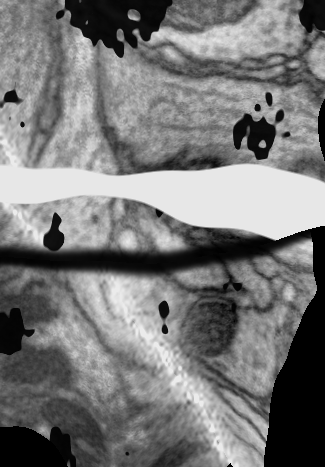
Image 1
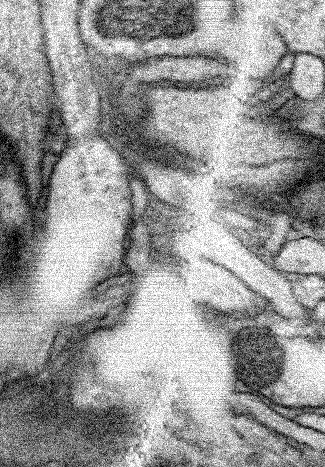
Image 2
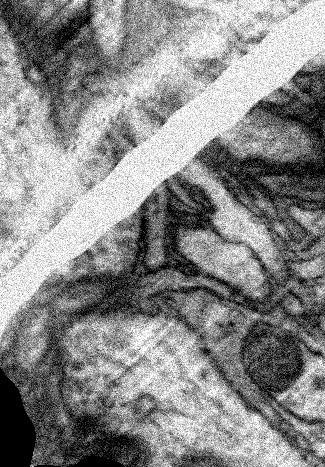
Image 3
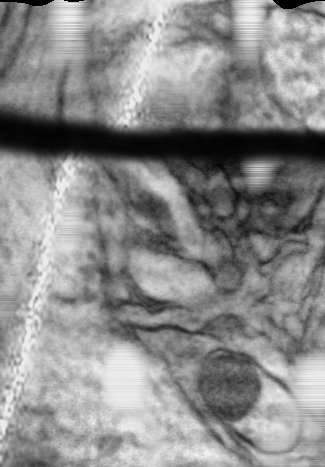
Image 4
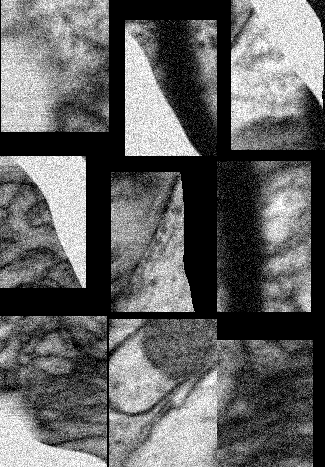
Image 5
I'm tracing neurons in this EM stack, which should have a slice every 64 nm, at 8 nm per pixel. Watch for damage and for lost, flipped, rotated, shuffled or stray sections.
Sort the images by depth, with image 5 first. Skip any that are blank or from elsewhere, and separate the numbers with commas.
5, 4, 3, 2, 1

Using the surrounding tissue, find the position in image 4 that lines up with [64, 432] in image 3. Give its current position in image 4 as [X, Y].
[22, 461]

